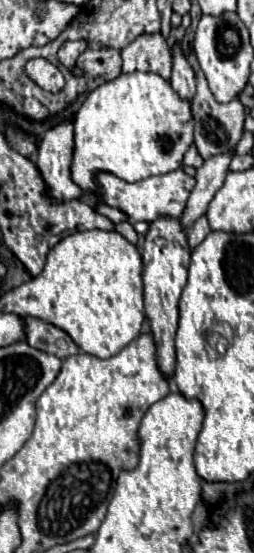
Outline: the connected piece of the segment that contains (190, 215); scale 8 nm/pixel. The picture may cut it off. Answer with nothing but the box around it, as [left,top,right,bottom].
[182,152,232,228]

